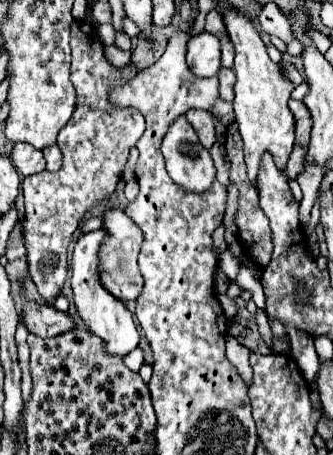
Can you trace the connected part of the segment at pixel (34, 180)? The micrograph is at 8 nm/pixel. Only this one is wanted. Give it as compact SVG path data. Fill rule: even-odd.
M75 21L71 27L71 81L77 89L77 109L71 121L61 129L57 145L63 153L63 167L57 173L41 171L25 177L25 215L23 237L29 275L37 285L37 291L51 303L65 283L67 275L67 245L75 233L81 217L115 191L121 171L127 163L129 149L145 131L143 115L135 109L115 109L107 103L107 91L111 85L127 83L135 77L135 67L125 67L125 79L121 71L111 67L103 55L103 43L91 21Z

